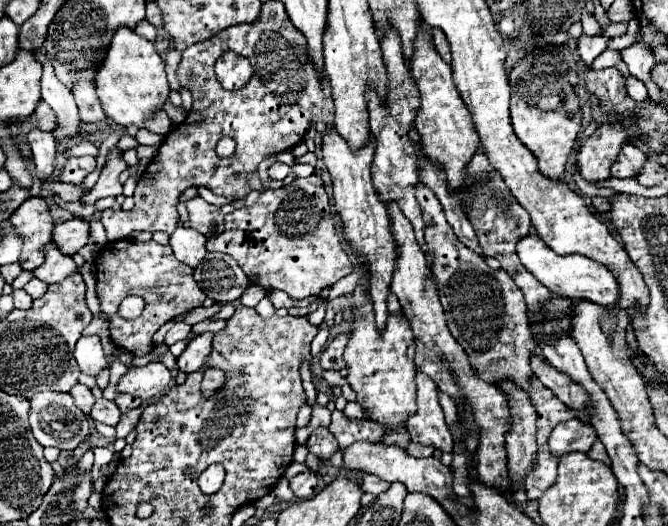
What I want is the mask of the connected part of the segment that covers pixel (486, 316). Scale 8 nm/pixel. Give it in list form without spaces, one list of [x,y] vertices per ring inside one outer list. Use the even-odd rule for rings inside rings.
[[[424,183],[414,185],[418,205],[424,217],[424,239],[434,257],[434,277],[440,291],[440,301],[446,313],[448,329],[454,339],[464,347],[470,357],[472,367],[478,375],[488,383],[498,383],[500,379],[514,379],[518,387],[528,391],[536,411],[538,411],[538,467],[528,475],[524,487],[528,499],[538,499],[542,493],[552,487],[556,481],[556,459],[548,451],[548,435],[552,427],[560,421],[574,419],[572,411],[548,389],[544,387],[530,369],[530,355],[542,355],[538,343],[530,335],[530,323],[526,315],[526,303],[522,291],[510,279],[506,271],[494,271],[486,265],[484,257],[468,249],[464,243],[458,241],[450,223],[444,217],[442,205],[434,191]],[[442,265],[442,273],[440,273]]]

